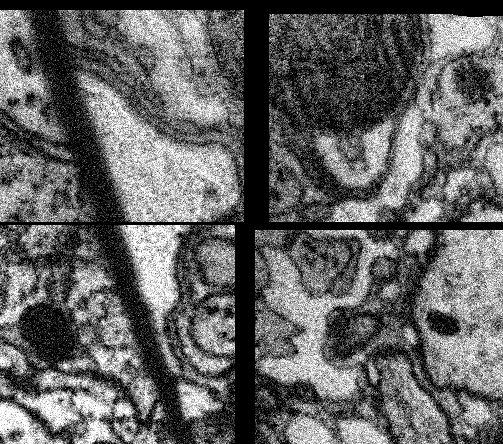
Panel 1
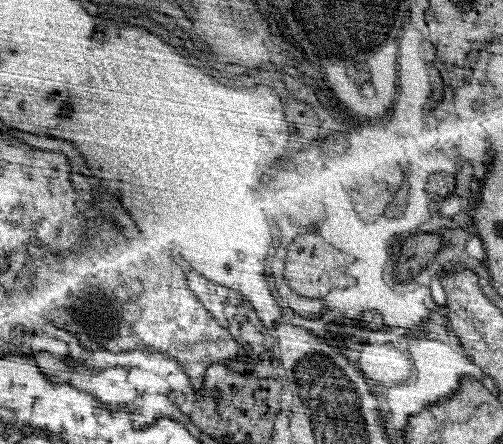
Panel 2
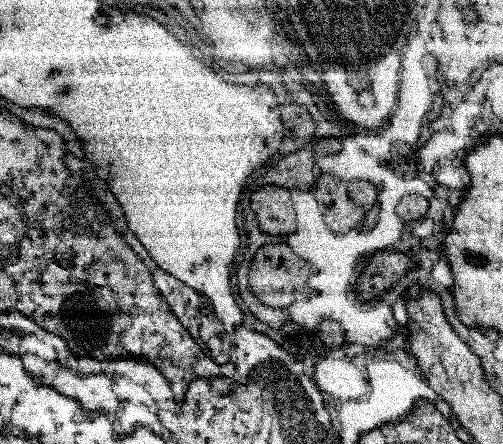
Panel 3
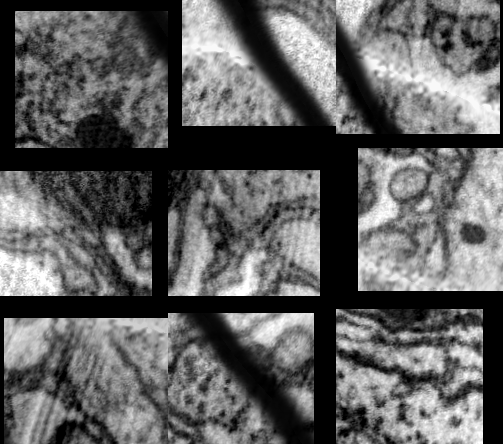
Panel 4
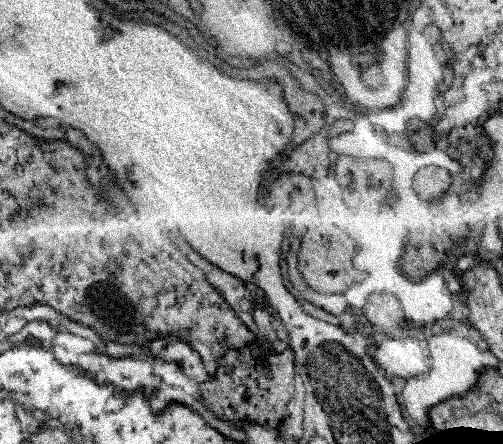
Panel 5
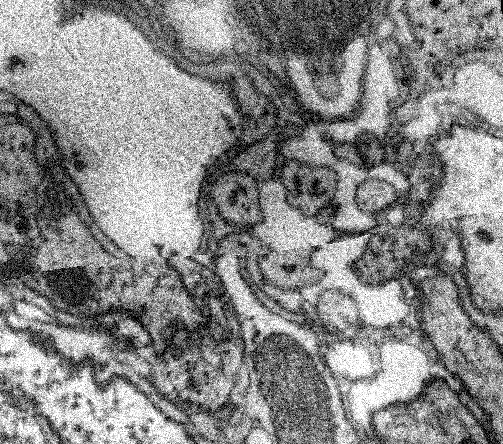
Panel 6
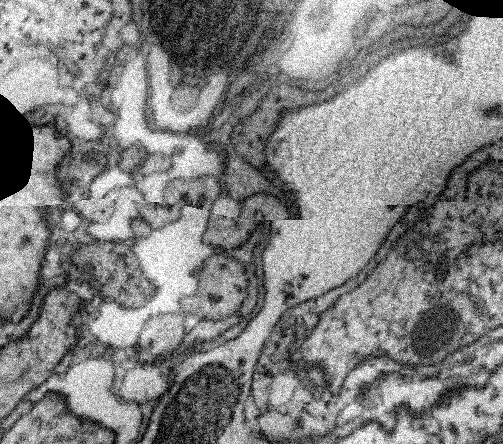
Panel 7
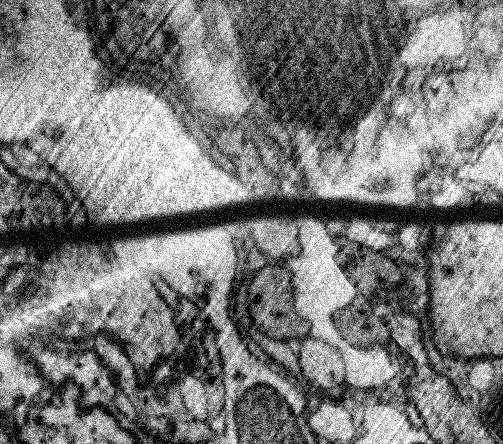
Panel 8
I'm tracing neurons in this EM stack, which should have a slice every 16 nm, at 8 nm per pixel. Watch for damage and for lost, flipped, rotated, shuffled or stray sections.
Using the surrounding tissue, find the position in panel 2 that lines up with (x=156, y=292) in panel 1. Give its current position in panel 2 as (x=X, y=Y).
(x=249, y=235)

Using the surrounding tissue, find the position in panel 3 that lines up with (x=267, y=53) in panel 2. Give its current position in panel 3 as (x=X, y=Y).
(x=270, y=52)

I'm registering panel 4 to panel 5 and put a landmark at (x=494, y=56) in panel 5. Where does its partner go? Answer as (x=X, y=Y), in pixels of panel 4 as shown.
(x=275, y=235)

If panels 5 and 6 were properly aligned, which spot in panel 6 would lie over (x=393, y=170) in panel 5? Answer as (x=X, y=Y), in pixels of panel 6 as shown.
(x=338, y=179)

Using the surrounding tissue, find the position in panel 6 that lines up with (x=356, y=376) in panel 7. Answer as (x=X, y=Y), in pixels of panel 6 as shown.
(x=139, y=330)

